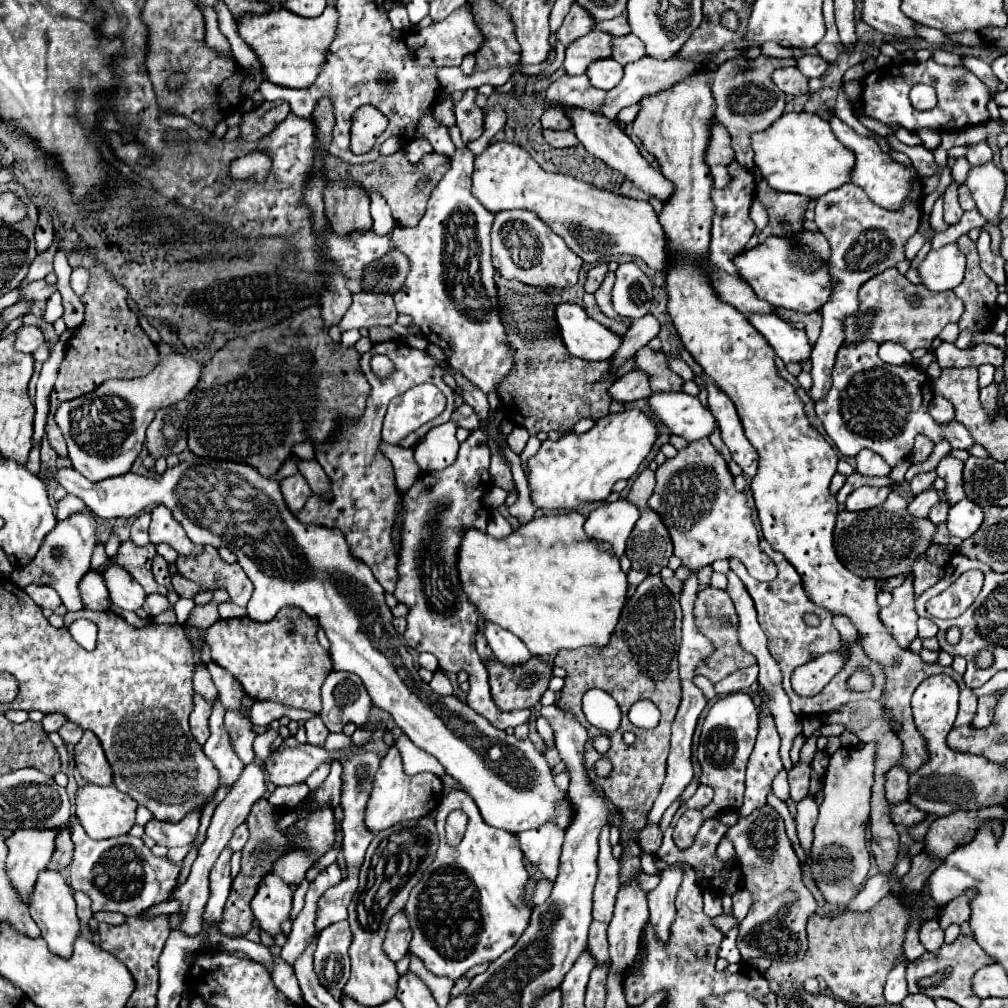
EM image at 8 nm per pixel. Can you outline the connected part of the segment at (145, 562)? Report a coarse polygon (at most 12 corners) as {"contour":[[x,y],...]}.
{"contour":[[133,540],[119,546],[113,560],[145,588],[147,594],[163,592],[151,572],[155,546],[135,546]]}

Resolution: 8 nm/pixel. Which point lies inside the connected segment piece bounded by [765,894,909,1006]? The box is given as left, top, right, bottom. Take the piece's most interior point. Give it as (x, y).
(853, 953)

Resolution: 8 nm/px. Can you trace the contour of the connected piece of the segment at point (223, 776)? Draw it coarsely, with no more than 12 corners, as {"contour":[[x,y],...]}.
{"contour":[[215,702],[205,756],[219,772],[219,784],[231,788],[243,762],[229,744],[223,716]]}

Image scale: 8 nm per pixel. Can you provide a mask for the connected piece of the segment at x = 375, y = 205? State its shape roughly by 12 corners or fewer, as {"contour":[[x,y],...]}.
{"contour":[[371,192],[372,228],[391,234],[395,220],[381,194]]}

